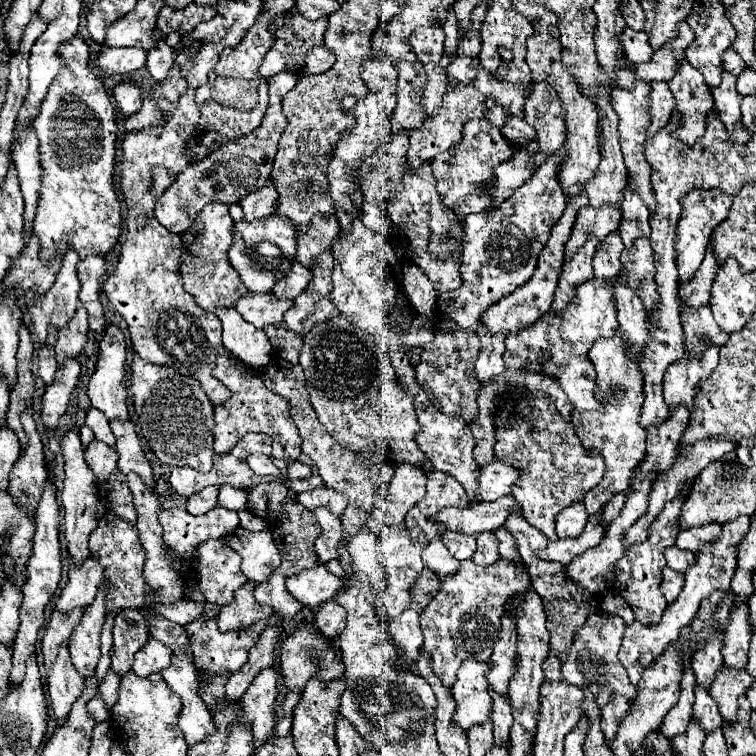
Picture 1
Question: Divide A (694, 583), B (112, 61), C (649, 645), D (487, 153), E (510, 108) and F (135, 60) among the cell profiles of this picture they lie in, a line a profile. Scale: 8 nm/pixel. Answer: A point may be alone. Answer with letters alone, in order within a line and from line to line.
A C
B F
D
E

